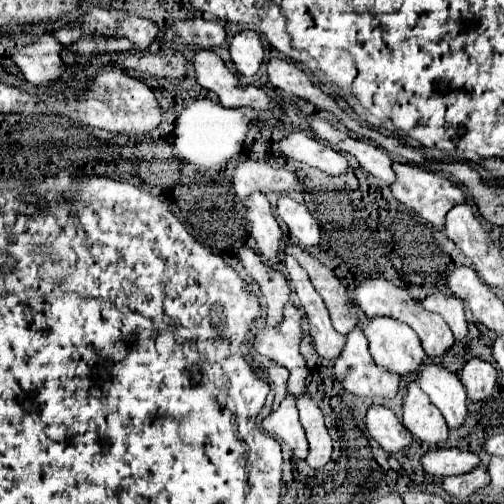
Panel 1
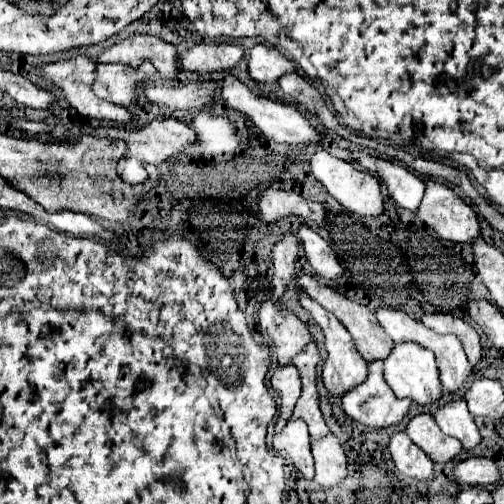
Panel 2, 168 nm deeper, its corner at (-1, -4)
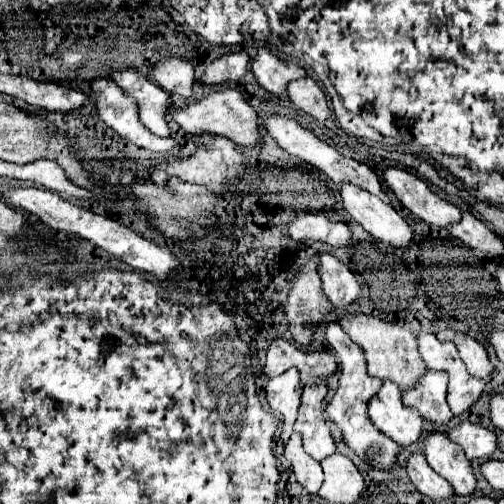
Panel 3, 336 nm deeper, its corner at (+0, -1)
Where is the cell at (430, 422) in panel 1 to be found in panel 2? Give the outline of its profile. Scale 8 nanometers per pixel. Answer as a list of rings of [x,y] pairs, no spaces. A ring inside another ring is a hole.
[[[419,414],[411,418],[407,424],[407,434],[433,462],[439,464],[451,462],[463,450],[459,440],[439,430],[431,414]]]

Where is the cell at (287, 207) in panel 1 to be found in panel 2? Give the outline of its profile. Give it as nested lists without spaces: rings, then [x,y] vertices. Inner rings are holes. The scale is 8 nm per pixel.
[[[301,226],[297,236],[303,244],[307,262],[311,264],[311,268],[315,270],[317,276],[321,276],[325,280],[337,280],[343,276],[343,268],[339,266],[335,252],[315,230],[311,230],[309,226]]]

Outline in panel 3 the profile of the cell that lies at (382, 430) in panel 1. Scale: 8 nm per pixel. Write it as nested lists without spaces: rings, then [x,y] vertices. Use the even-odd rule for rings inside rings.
[[[412,453],[408,457],[406,473],[416,489],[434,501],[448,501],[454,495],[450,483],[426,463],[424,453]]]

